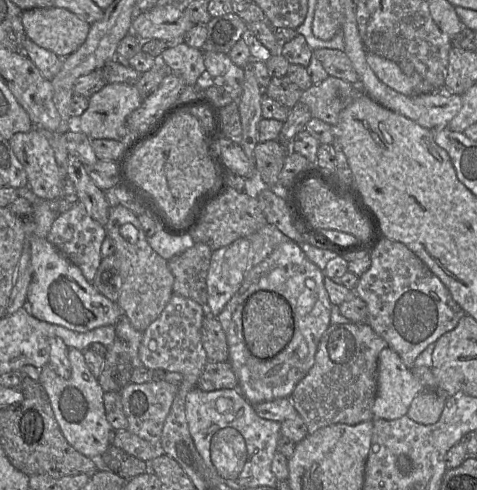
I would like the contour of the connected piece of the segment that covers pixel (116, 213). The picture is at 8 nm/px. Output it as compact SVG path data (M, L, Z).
M117 205L109 207L106 235L112 240L119 260L120 292L117 304L131 325L144 330L161 314L173 294L174 277L168 260L159 256L148 244L147 237L138 221L138 215L128 208Z

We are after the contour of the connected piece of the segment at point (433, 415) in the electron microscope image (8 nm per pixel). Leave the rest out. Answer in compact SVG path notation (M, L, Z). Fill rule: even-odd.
M423 389L412 400L406 415L422 425L435 424L444 409L446 398L438 390Z

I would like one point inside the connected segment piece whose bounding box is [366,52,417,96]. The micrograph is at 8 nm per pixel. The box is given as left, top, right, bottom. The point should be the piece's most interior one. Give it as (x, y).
(387, 71)

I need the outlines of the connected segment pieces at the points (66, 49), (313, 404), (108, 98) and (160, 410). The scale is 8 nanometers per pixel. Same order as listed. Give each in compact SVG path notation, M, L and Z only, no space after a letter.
M65 8L23 11L25 35L60 58L75 52L86 40L90 24Z
M368 323L330 325L320 339L314 364L296 385L290 399L304 420L308 434L333 424L372 421L377 393L378 357L388 347Z
M108 83L89 98L88 107L82 115L73 118L73 127L90 139L127 140L126 119L143 99L135 84Z
M166 381L127 384L120 392L123 411L128 421L127 430L159 447L163 426L177 394L178 385Z

